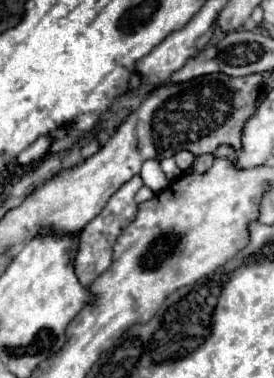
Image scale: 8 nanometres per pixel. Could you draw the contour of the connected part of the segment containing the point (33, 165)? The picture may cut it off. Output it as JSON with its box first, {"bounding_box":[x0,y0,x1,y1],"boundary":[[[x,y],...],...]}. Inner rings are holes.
{"bounding_box":[16,136,52,174],"boundary":[[[40,136],[34,144],[30,144],[24,152],[18,154],[16,164],[20,168],[28,170],[28,174],[34,172],[34,170],[38,170],[50,158],[50,144],[52,144],[50,136]]]}

